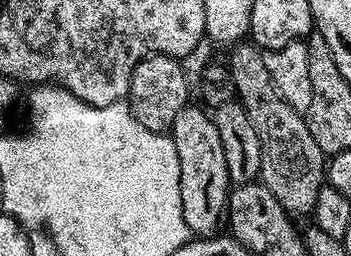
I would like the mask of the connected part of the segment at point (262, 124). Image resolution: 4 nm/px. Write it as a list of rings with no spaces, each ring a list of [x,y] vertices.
[[[237,44],[232,47],[227,67],[234,81],[236,101],[251,116],[255,132],[261,141],[260,181],[279,200],[279,204],[291,216],[312,215],[315,200],[319,200],[319,188],[327,178],[327,156],[315,144],[304,117],[298,114],[275,88],[267,64],[263,64],[263,53],[256,45]]]

